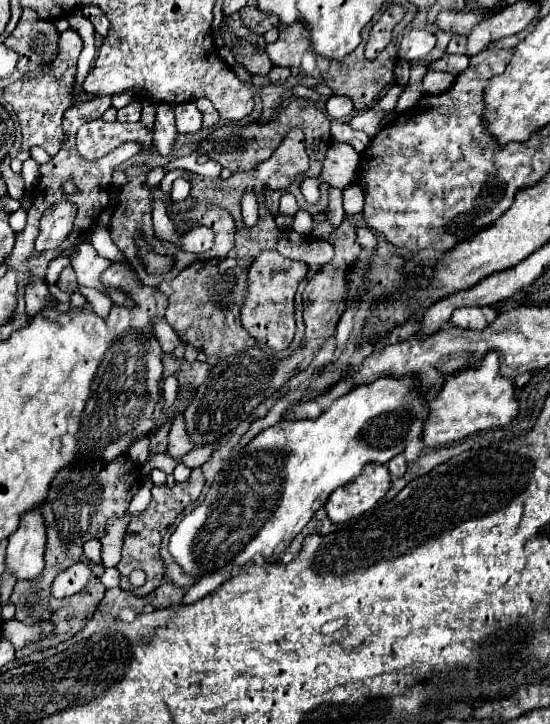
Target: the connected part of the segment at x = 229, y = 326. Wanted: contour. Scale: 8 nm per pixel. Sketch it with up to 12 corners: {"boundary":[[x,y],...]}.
{"boundary":[[193,262],[157,286],[167,322],[207,356],[259,347],[241,324],[247,278]]}

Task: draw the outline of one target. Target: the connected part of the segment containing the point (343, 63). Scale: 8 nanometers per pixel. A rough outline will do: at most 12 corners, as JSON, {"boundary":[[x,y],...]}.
{"boundary":[[365,34],[345,60],[315,56],[313,76],[355,108],[369,108],[393,80],[391,44],[365,58]]}

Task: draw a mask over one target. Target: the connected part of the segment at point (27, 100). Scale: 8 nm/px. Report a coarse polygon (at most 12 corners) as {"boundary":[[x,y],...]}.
{"boundary":[[61,32],[51,72],[17,80],[3,96],[19,118],[23,150],[51,156],[65,138],[83,40]]}

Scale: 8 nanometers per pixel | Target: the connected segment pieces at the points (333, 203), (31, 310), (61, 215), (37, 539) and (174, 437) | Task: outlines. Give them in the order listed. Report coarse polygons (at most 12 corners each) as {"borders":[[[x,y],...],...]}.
{"borders":[[[329,188],[329,208],[317,220],[343,222],[343,190]],[[31,278],[25,288],[27,316],[45,308],[49,296],[41,278]],[[59,200],[41,218],[35,252],[69,236],[77,206]],[[41,510],[9,536],[7,574],[37,580],[45,568]],[[175,412],[167,454],[179,462],[193,444],[183,414]]]}

